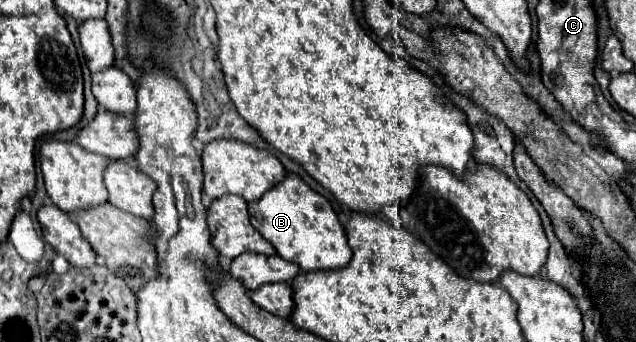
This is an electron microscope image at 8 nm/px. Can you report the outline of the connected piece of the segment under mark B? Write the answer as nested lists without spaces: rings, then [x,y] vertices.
[[[286,173],[286,177],[268,189],[258,201],[248,203],[248,211],[250,223],[276,249],[276,253],[296,263],[302,271],[340,269],[340,265],[348,265],[352,257],[346,233],[328,199],[310,189],[296,173]]]

